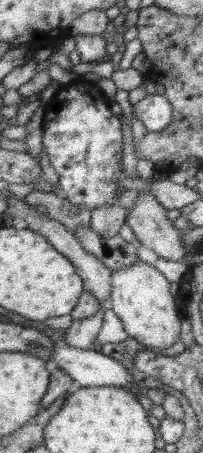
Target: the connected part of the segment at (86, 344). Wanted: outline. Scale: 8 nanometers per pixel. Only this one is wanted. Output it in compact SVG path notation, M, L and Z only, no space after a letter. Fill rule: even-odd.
M103 310L88 318L74 319L69 329L65 331L62 344L78 348L78 350L92 350L102 325Z

